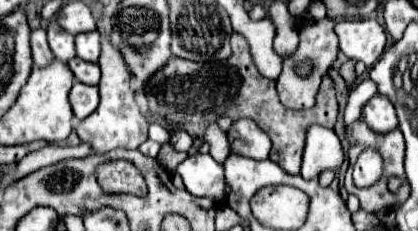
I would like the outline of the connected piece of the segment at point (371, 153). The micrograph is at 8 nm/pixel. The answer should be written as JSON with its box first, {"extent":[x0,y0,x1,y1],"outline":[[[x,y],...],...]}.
{"extent":[353,149,383,187],"outline":[[[365,149],[353,167],[353,181],[357,187],[371,187],[383,175],[383,157],[375,149]]]}

